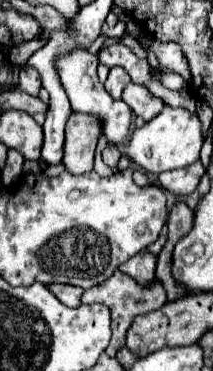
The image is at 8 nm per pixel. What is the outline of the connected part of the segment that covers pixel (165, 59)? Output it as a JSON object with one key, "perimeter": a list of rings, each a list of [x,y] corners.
{"perimeter":[[[154,39],[152,45],[150,45],[150,49],[156,51],[158,63],[160,63],[162,69],[168,69],[168,71],[182,75],[187,82],[191,81],[189,65],[187,60],[184,59],[179,43],[158,43],[158,41]]]}

